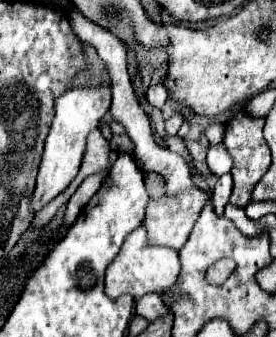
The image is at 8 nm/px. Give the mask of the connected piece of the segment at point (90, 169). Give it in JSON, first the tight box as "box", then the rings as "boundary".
{"box":[65,129,111,197],"boundary":[[[95,129],[89,139],[87,139],[87,151],[85,151],[85,157],[83,157],[83,163],[81,163],[81,169],[75,177],[75,181],[69,185],[69,189],[65,191],[67,197],[71,197],[75,193],[75,189],[83,183],[83,179],[87,179],[89,175],[95,175],[95,173],[101,173],[103,169],[109,167],[109,153],[111,153],[111,147],[109,147],[109,141],[101,135],[99,129]]]}

